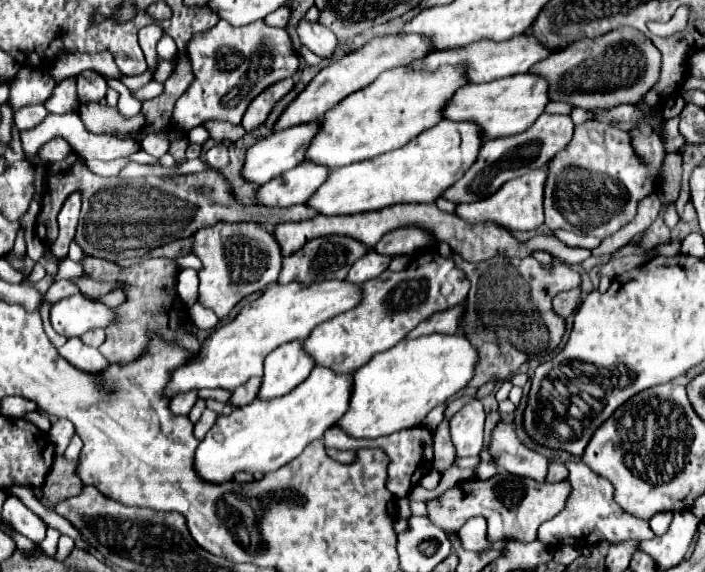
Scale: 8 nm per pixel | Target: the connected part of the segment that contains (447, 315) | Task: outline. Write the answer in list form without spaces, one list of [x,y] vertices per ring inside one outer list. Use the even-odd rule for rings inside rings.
[[[465,302],[453,306],[445,312],[435,312],[431,318],[423,320],[415,330],[411,330],[407,338],[419,338],[419,336],[425,336],[425,334],[435,334],[435,332],[455,334],[461,326],[463,314],[465,314]]]

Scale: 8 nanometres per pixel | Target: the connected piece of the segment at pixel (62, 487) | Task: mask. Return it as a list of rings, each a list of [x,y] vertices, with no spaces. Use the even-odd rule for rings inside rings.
[[[57,454],[53,468],[47,476],[47,484],[43,490],[43,504],[47,508],[55,509],[55,500],[65,500],[83,490],[83,482],[77,476],[77,460],[67,460],[65,456]]]

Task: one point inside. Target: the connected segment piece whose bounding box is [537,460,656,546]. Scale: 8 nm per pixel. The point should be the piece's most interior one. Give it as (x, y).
(592, 515)

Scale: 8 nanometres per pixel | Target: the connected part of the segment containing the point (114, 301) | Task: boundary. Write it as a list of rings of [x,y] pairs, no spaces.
[[[116,290],[113,293],[109,293],[107,295],[98,296],[98,297],[90,297],[86,296],[87,298],[99,302],[103,302],[109,307],[116,307],[119,306],[125,300],[125,294],[122,290]]]

